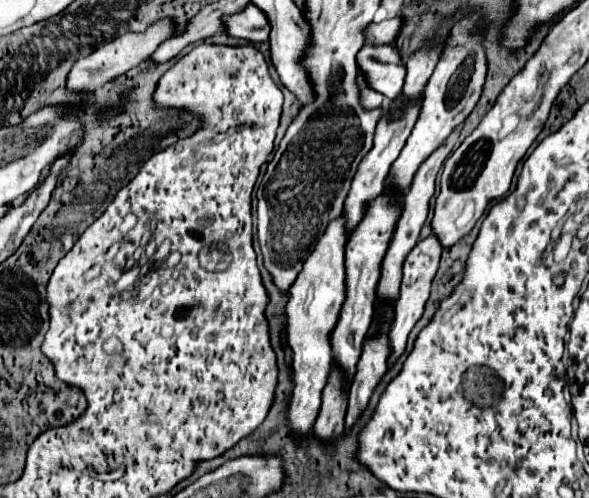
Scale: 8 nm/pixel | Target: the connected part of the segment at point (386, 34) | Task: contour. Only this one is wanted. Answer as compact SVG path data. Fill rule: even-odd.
M393 18L393 20L383 20L381 24L369 24L365 34L367 36L373 34L377 38L377 42L381 42L381 44L391 44L395 40L399 28L401 28L401 20Z

